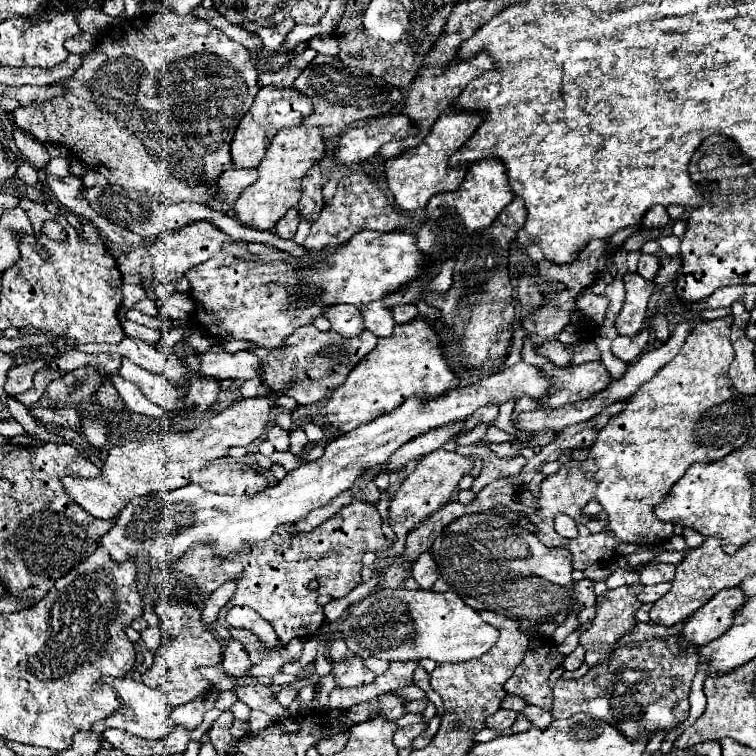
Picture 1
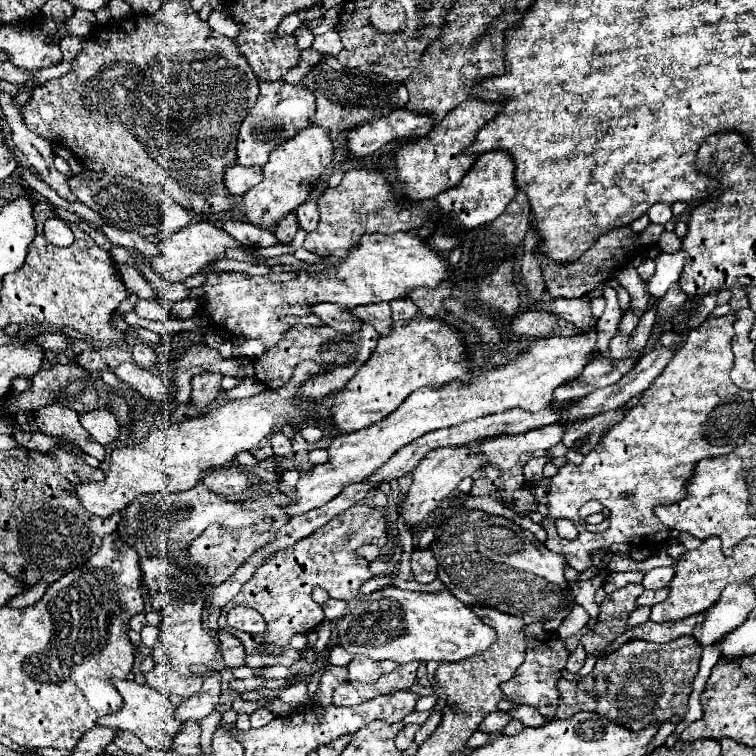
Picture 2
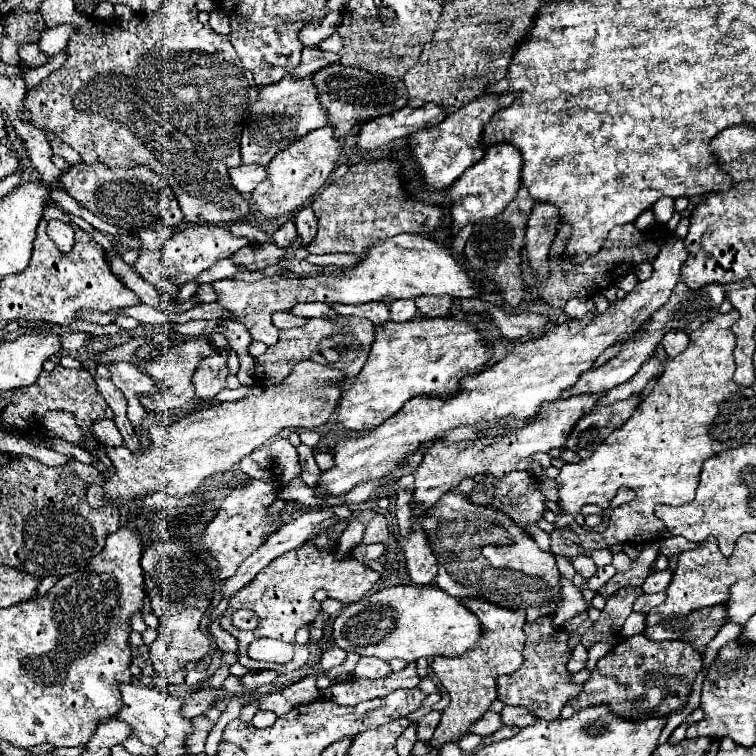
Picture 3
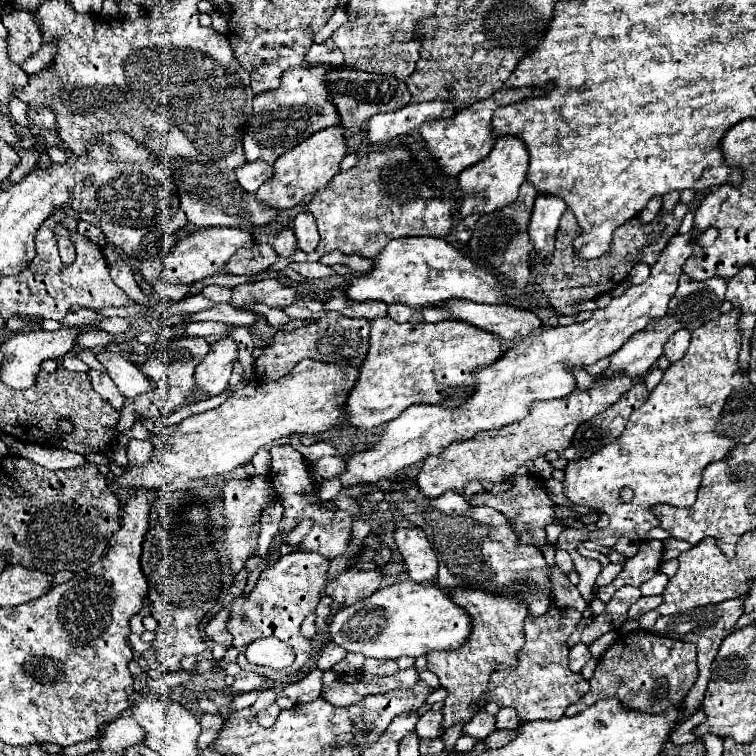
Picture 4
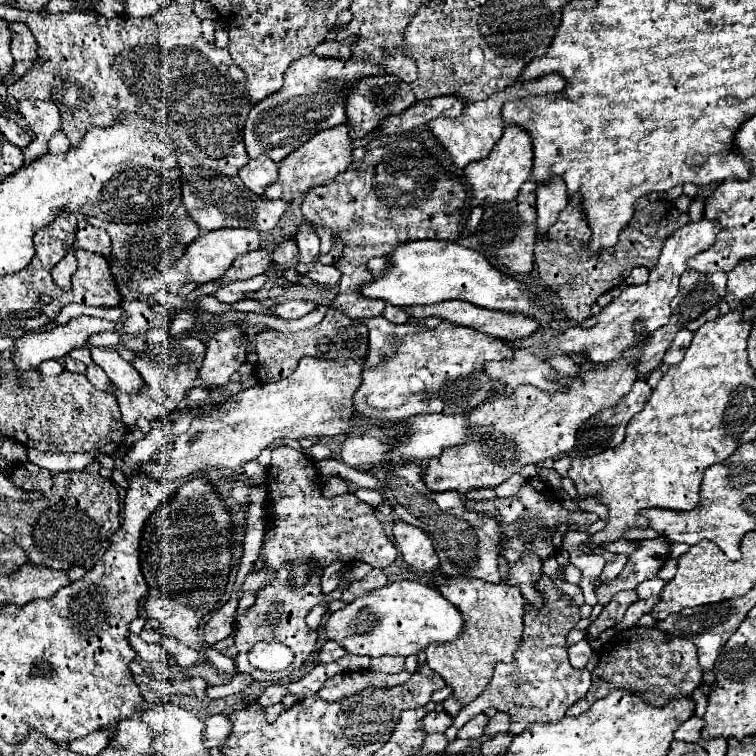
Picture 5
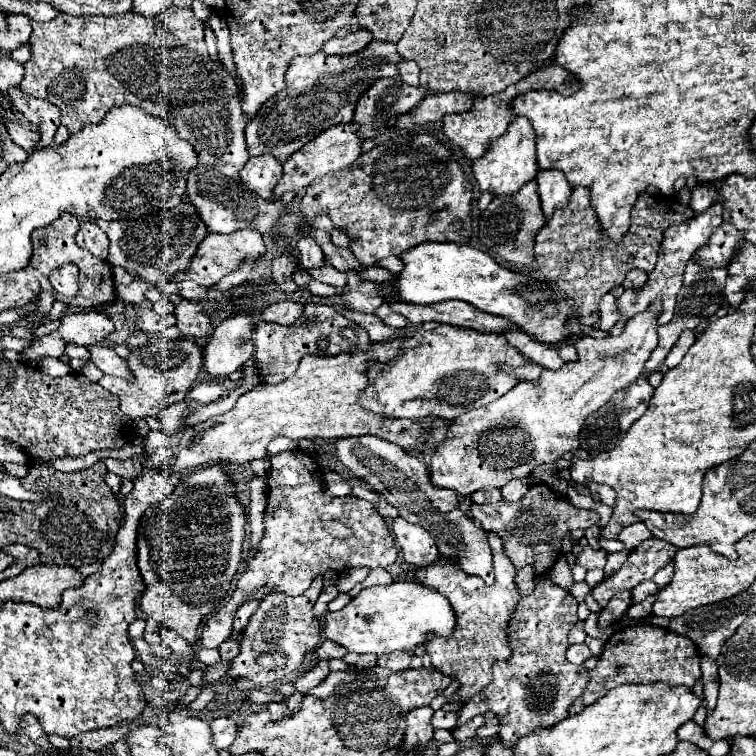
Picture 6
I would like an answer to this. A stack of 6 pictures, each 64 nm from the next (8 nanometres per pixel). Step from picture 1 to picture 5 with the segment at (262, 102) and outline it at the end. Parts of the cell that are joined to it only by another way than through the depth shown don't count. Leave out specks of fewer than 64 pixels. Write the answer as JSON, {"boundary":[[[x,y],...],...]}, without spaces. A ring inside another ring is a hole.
{"boundary":[[[314,54],[294,60],[284,74],[284,88],[264,98],[250,110],[244,128],[244,144],[248,156],[258,158],[266,154],[274,162],[280,162],[290,152],[306,144],[314,134],[346,124],[344,96],[348,96],[348,88],[352,88],[352,84],[364,76],[382,74],[386,74],[382,66],[368,64],[366,60],[332,60]]]}

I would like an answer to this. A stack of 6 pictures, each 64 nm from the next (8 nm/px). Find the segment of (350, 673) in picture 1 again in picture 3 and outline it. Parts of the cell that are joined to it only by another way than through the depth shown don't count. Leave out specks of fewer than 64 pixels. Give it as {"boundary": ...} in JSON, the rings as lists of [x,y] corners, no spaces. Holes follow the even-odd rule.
{"boundary":[[[362,656],[354,674],[356,676],[362,676],[362,678],[382,678],[382,676],[388,676],[392,672],[392,666],[380,658],[368,658],[368,656]]]}

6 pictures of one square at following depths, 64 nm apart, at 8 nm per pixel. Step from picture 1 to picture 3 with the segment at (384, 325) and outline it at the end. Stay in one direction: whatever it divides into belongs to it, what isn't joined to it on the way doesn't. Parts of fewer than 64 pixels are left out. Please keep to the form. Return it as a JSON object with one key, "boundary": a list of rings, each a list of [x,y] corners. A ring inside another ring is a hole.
{"boundary":[[[330,304],[330,306],[332,306],[332,310],[336,310],[336,314],[366,318],[366,320],[370,320],[372,324],[384,324],[384,322],[390,318],[388,304],[358,304],[358,306]]]}

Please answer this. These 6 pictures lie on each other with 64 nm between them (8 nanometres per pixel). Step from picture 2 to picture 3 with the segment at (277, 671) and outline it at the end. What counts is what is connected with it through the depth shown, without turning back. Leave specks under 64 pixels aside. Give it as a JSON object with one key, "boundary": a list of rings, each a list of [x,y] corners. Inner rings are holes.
{"boundary":[[[266,670],[261,672],[248,672],[240,678],[242,684],[247,689],[258,688],[262,685],[274,682],[279,677],[279,673],[275,670]]]}

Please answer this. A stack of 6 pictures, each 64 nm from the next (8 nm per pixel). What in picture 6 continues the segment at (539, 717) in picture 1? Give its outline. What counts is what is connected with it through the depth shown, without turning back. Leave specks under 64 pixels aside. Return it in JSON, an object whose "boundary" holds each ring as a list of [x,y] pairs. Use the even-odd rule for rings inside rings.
{"boundary":[[[492,718],[492,720],[484,722],[484,724],[476,730],[476,736],[478,736],[478,738],[492,738],[492,736],[498,736],[498,732],[500,732],[500,722],[498,722],[498,718]]]}

